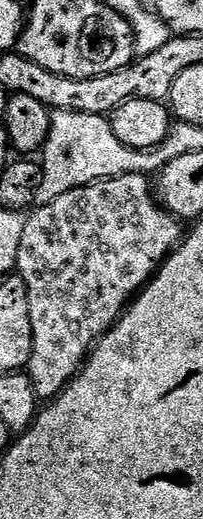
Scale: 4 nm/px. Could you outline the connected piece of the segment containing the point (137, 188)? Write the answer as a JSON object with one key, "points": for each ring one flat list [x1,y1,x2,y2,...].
{"points":[[129,173,69,190,30,213,17,253,17,275,25,282,33,322,29,375,35,395,54,398,79,375,97,344,115,327,134,297,179,247,185,228,153,195,153,184,141,173]]}

